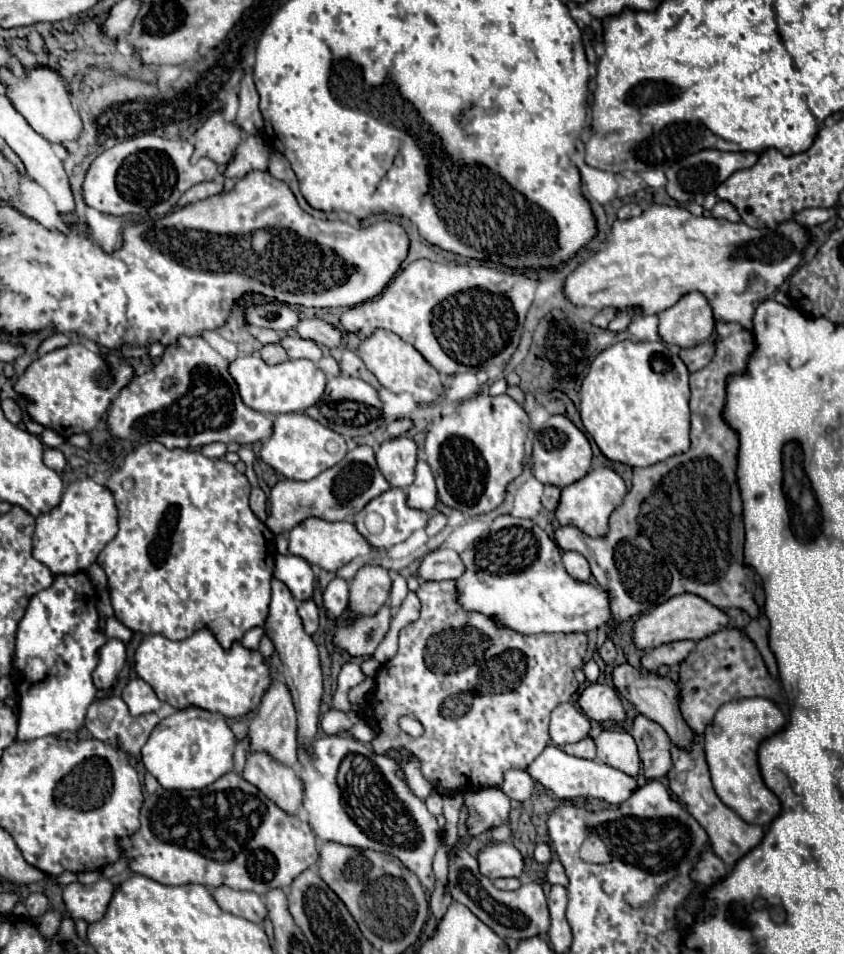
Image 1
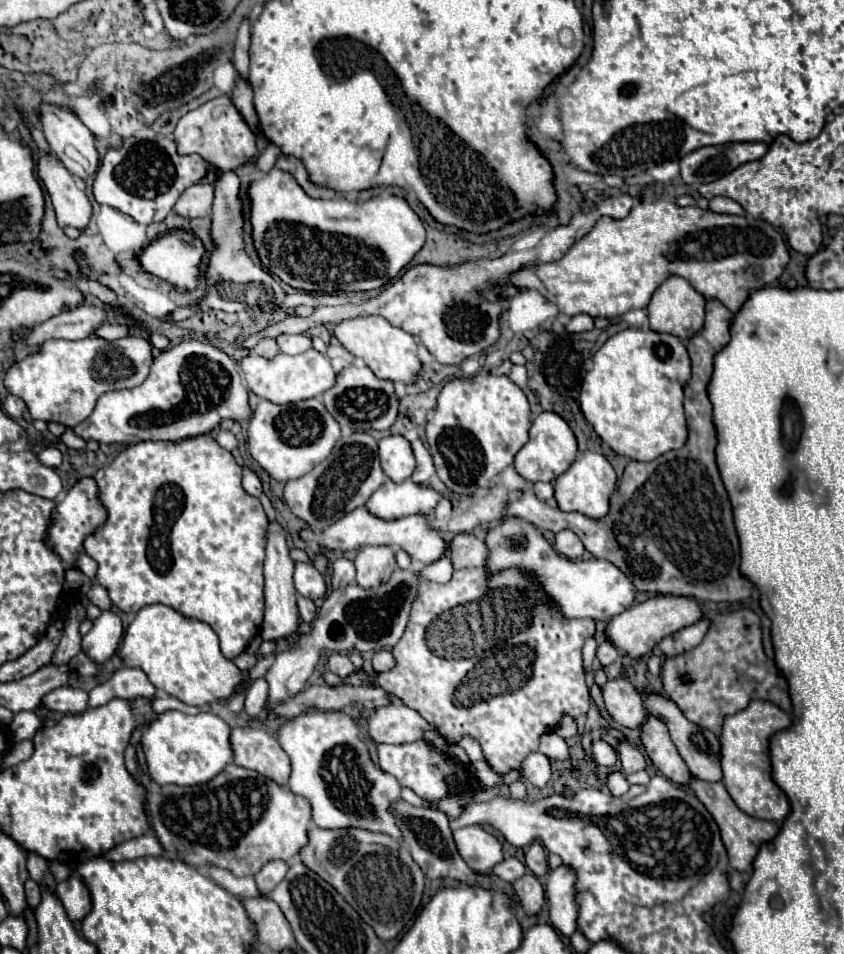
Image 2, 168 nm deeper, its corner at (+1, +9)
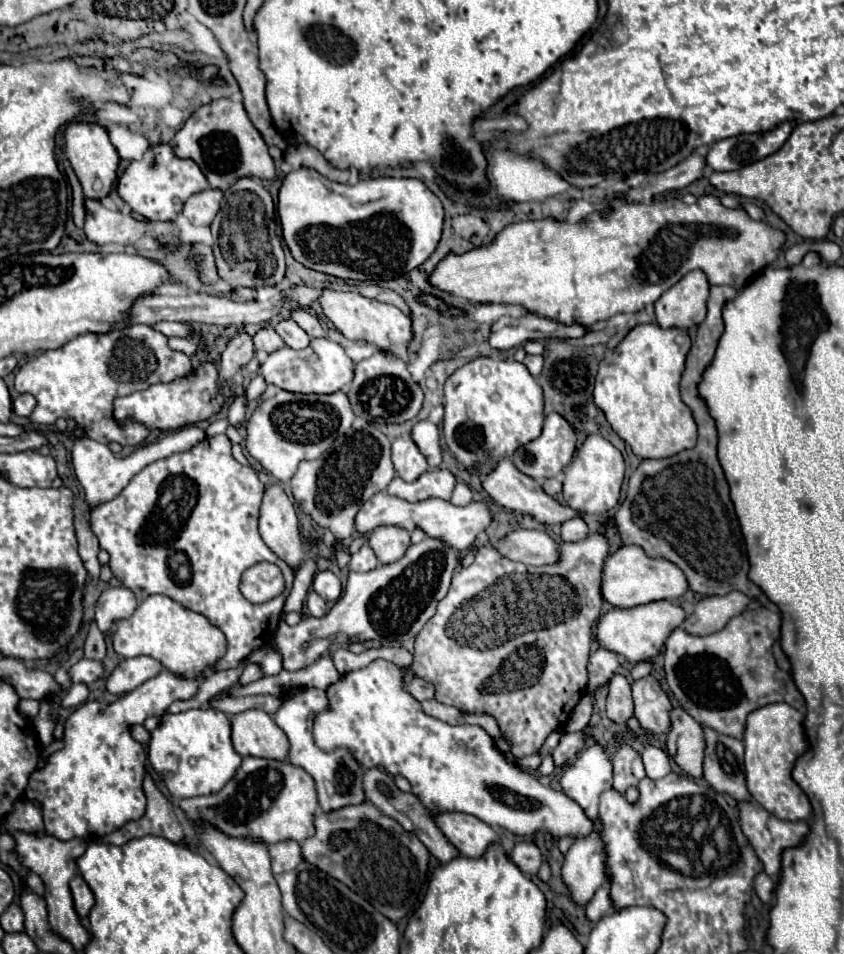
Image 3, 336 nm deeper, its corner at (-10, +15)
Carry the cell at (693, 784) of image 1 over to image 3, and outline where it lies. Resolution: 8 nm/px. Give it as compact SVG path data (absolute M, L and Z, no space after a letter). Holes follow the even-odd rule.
M741 802L737 806L739 806L739 818L741 818L741 828L743 828L745 836L749 838L755 854L763 862L765 872L777 880L781 876L781 854L783 854L783 850L803 844L803 840L807 838L807 834L811 830L809 822L805 822L805 820L799 820L799 822L779 820L773 814L769 814L765 808L755 806L755 802Z

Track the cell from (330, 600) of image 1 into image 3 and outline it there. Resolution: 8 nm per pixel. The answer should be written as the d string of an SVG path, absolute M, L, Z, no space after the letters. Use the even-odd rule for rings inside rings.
M363 546L357 554L351 556L351 562L349 562L349 570L355 570L355 572L369 572L373 568L377 568L379 560L375 556L375 552L371 552L369 546Z

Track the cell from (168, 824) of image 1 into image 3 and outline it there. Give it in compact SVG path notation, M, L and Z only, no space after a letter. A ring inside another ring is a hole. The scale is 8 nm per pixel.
M255 756L243 758L235 778L217 794L181 800L181 808L193 826L207 822L229 836L245 836L265 844L275 844L281 840L303 842L313 836L313 816L317 806L315 782L307 776L307 772L303 772L303 768L295 768L287 760L267 760Z

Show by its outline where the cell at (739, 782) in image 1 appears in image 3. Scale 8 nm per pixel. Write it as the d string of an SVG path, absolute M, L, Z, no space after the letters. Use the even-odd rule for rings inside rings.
M769 704L763 706L747 718L745 728L745 778L747 788L767 812L779 816L781 820L807 820L811 818L811 802L807 794L791 778L797 758L809 750L807 734L803 728L805 716L793 706Z

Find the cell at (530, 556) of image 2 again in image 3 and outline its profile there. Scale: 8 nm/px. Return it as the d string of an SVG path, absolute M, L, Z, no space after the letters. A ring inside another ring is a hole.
M623 546L615 554L607 556L603 566L603 598L617 608L631 608L649 604L655 600L677 600L689 590L687 578L677 564L665 558L651 558L639 546Z

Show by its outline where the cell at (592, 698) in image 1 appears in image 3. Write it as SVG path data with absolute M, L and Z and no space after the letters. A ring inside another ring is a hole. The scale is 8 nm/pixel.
M655 676L633 682L635 718L651 734L667 734L671 730L671 700L663 692Z

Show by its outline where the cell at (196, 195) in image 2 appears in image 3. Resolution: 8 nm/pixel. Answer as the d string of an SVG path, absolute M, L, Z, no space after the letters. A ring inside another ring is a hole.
M203 190L193 194L185 206L183 206L183 216L193 224L193 226L209 226L219 212L223 192L221 190Z

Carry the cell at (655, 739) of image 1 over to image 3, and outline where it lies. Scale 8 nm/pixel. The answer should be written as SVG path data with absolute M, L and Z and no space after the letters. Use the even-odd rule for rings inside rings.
M675 708L671 714L671 732L667 736L669 756L693 778L703 776L703 756L705 740L703 726L691 718L683 708Z

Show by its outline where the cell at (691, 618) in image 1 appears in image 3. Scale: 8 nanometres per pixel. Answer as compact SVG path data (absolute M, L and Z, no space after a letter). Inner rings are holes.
M659 600L635 608L611 608L595 622L593 634L601 648L615 652L617 656L623 656L631 664L637 664L655 658L661 652L667 636L675 628L679 628L683 620L685 620L685 612L681 606L675 606L667 600Z

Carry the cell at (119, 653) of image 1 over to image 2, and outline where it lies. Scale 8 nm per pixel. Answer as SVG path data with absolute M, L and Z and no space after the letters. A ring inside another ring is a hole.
M102 612L94 620L92 630L82 638L82 652L98 666L108 662L118 650L120 638L124 634L122 620L114 612Z

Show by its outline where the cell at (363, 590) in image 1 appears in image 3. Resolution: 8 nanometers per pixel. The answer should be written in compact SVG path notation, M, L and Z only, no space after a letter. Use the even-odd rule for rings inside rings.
M379 526L369 534L369 546L375 550L381 564L399 560L409 544L409 532L399 526Z

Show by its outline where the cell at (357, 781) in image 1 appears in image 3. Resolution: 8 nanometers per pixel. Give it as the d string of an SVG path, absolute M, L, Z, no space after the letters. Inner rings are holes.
M303 688L303 690L295 690L295 692L285 696L281 706L273 714L273 720L289 738L289 746L291 746L289 748L289 762L295 764L295 766L301 766L315 780L319 804L325 812L331 812L331 810L337 810L337 808L343 808L343 806L349 806L349 804L365 802L363 780L361 780L365 768L361 768L361 764L353 758L353 754L347 748L333 750L333 752L323 752L315 746L313 736L311 736L311 720L321 710L327 710L325 690Z

